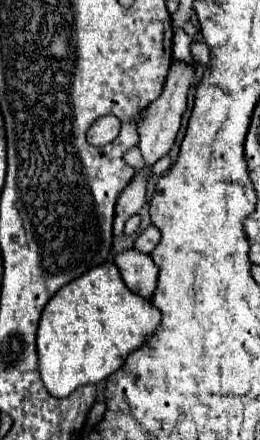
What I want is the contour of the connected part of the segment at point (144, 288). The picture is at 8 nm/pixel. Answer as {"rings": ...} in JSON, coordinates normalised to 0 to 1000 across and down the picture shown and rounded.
{"rings":[[[481,566],[442,584],[442,602],[465,616],[465,630],[512,666],[581,680],[604,643],[604,602],[588,598],[573,575],[542,575],[527,566]]]}

